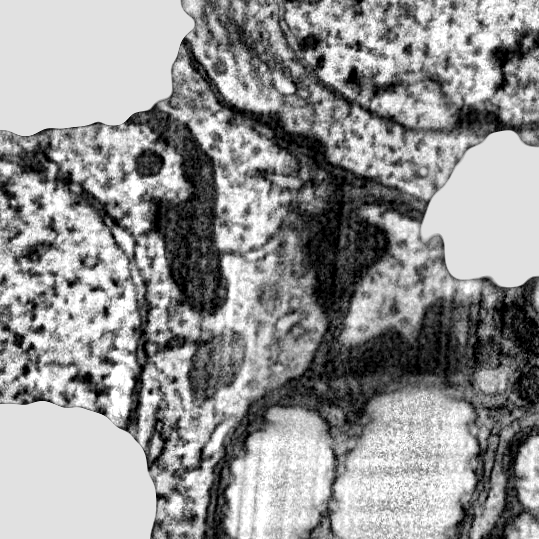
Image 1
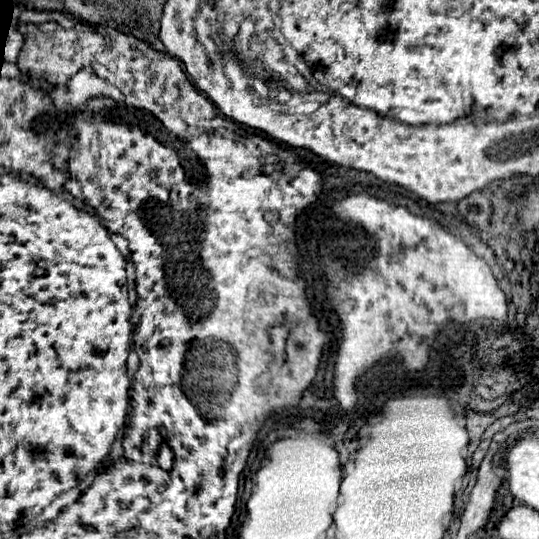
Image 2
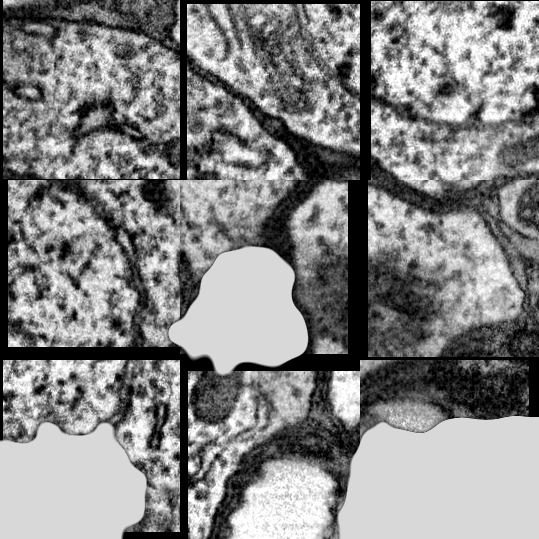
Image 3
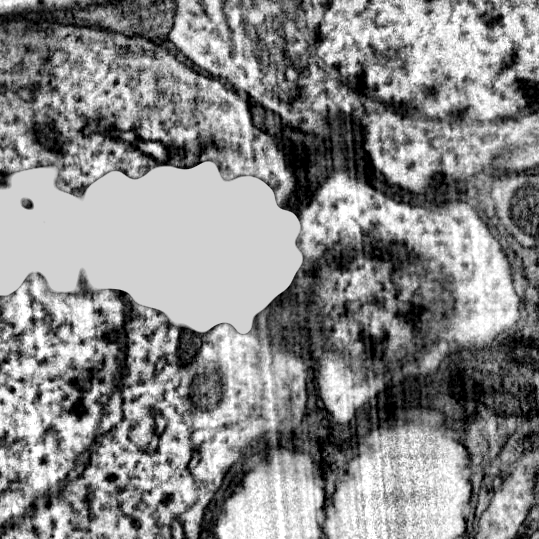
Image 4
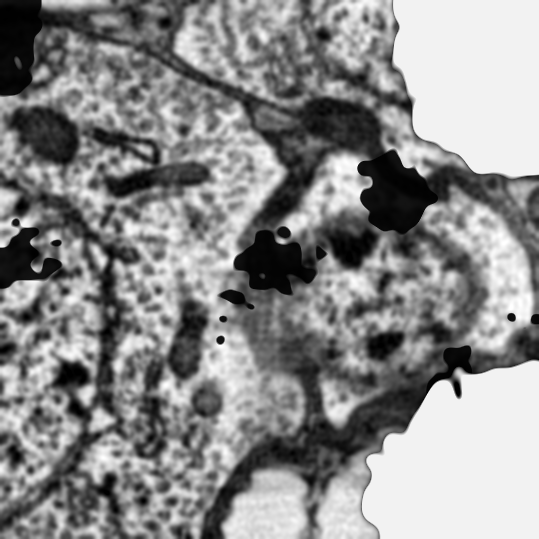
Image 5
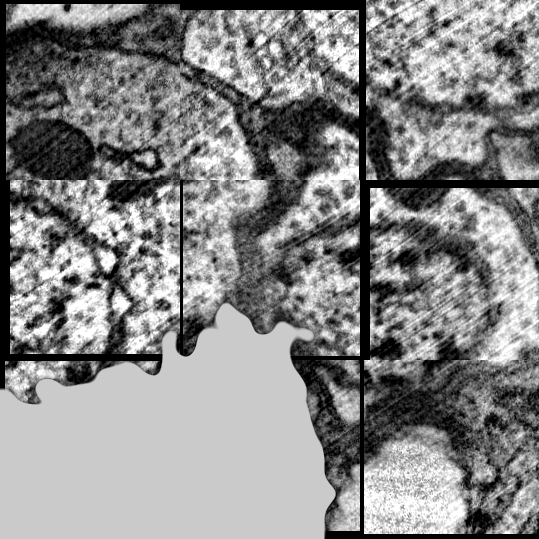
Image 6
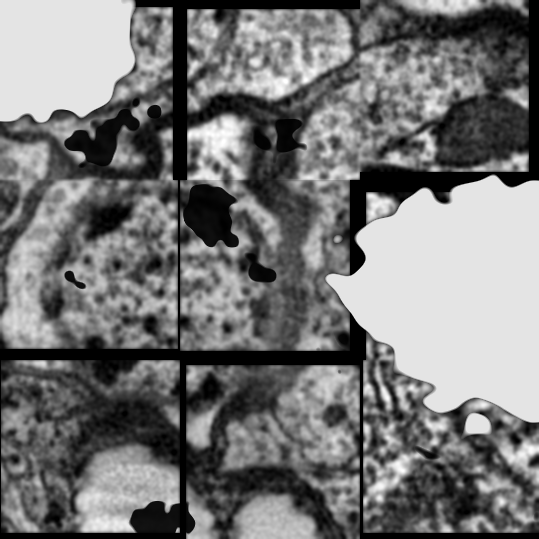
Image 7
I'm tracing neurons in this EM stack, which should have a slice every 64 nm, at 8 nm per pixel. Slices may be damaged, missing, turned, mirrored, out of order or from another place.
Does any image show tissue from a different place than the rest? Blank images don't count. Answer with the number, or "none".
none

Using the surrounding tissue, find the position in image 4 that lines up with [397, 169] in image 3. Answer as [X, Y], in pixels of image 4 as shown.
[386, 168]

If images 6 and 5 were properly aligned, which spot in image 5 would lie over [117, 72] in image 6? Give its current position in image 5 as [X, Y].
[108, 64]

